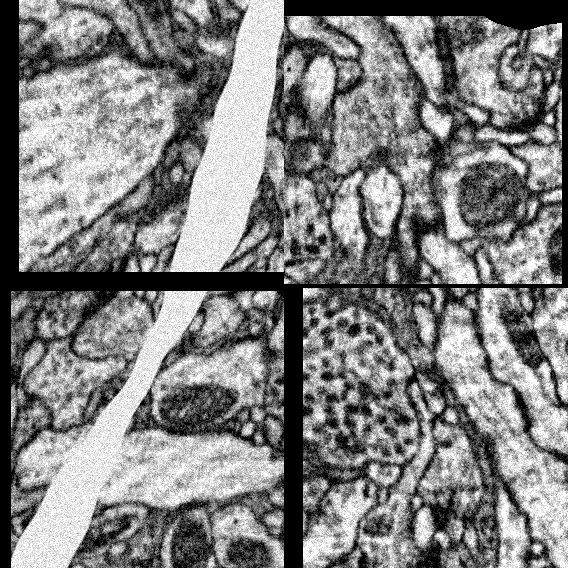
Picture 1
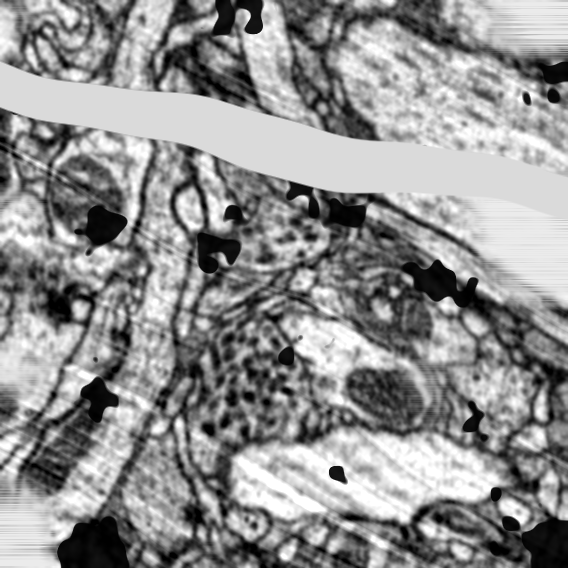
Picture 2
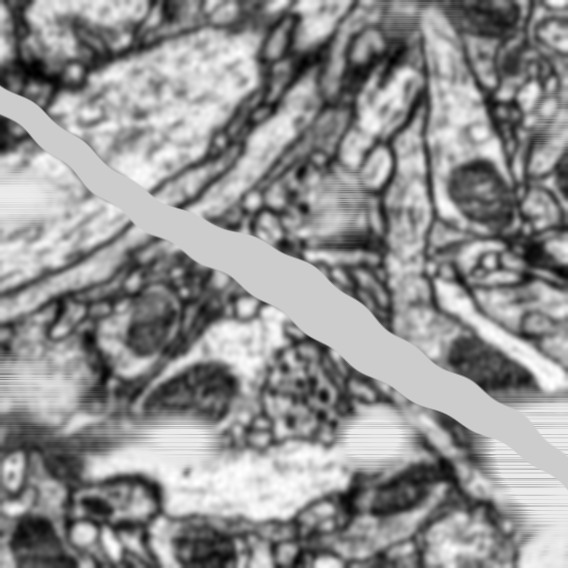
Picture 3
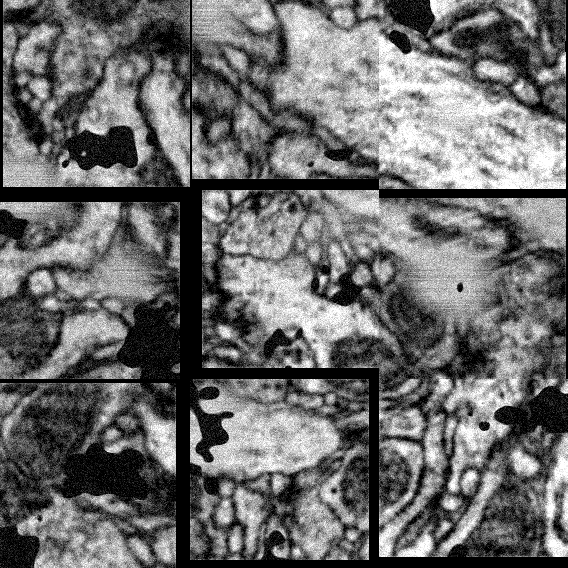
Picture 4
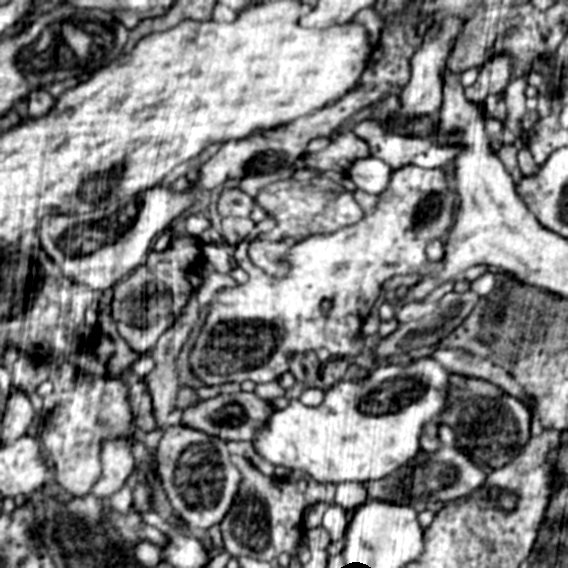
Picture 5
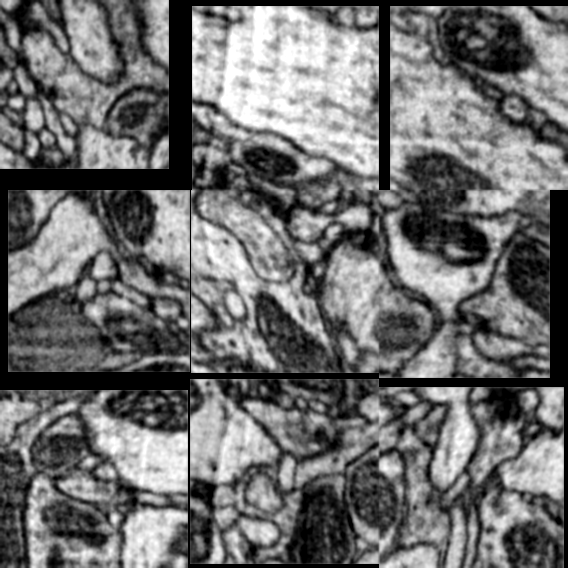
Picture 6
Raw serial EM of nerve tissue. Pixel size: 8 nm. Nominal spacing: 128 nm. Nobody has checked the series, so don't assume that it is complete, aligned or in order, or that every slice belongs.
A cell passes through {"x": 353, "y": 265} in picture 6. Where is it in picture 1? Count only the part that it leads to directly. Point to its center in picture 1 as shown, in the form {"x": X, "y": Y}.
{"x": 125, "y": 327}

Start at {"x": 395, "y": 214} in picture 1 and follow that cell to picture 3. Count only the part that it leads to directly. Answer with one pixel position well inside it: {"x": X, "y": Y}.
{"x": 376, "y": 170}

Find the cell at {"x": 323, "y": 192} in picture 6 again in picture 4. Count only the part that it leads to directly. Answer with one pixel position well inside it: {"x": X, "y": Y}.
{"x": 313, "y": 227}

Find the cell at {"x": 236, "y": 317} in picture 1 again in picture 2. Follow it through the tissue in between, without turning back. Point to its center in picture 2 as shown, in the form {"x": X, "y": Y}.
{"x": 381, "y": 305}

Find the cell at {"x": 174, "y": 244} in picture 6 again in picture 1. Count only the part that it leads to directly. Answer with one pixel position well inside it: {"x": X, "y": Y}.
{"x": 199, "y": 392}

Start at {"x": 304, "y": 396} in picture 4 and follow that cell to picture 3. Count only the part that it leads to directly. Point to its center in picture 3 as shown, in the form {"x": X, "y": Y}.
{"x": 262, "y": 440}

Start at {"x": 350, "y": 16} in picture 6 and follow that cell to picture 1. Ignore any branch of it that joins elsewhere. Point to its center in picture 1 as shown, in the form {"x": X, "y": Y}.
{"x": 242, "y": 0}

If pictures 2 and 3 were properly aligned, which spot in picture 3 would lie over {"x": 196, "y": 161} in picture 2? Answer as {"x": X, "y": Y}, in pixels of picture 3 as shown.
{"x": 379, "y": 116}

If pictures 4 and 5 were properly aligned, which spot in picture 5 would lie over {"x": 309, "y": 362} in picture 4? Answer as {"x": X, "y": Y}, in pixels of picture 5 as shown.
{"x": 277, "y": 355}

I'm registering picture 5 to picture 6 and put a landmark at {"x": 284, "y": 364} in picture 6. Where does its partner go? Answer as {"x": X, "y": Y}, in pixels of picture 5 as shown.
{"x": 274, "y": 350}

